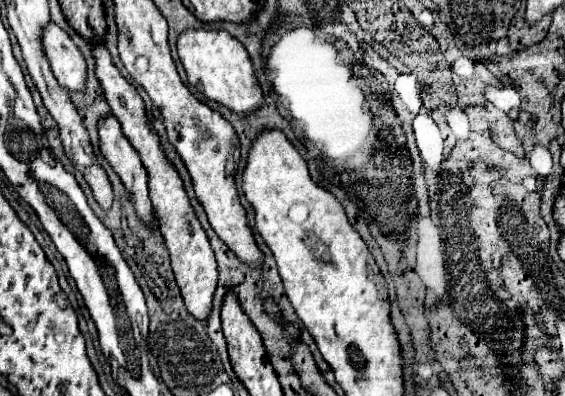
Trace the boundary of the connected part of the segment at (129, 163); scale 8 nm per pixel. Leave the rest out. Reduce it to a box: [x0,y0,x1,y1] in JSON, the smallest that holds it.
[98,114,154,232]

